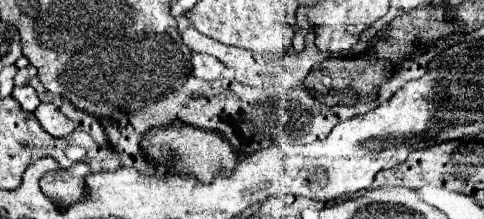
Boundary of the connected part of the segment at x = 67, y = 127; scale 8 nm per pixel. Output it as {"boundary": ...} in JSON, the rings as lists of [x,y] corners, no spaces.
{"boundary":[[[39,104],[39,108],[33,112],[35,118],[39,120],[39,124],[45,128],[45,132],[49,132],[51,136],[67,136],[75,130],[75,124],[57,110],[55,104]]]}

